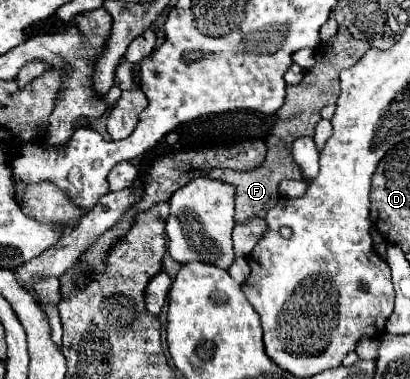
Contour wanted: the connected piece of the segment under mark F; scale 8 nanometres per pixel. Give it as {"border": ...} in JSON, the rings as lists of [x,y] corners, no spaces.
{"border":[[[339,25],[337,35],[333,35],[331,39],[323,41],[317,47],[315,65],[309,71],[305,71],[301,83],[295,87],[287,87],[285,105],[277,111],[275,127],[271,131],[271,137],[267,139],[267,159],[263,161],[263,165],[255,171],[245,171],[245,173],[237,173],[231,169],[219,169],[219,167],[207,173],[209,179],[217,179],[217,181],[223,181],[235,187],[235,223],[245,223],[251,217],[265,219],[267,211],[279,201],[279,193],[277,193],[279,181],[303,179],[301,167],[295,163],[291,155],[291,143],[297,137],[313,135],[315,125],[321,121],[321,115],[319,115],[321,109],[325,105],[333,105],[339,97],[339,73],[347,67],[353,67],[367,53],[367,49],[369,49],[367,41],[355,39],[345,27]]]}

